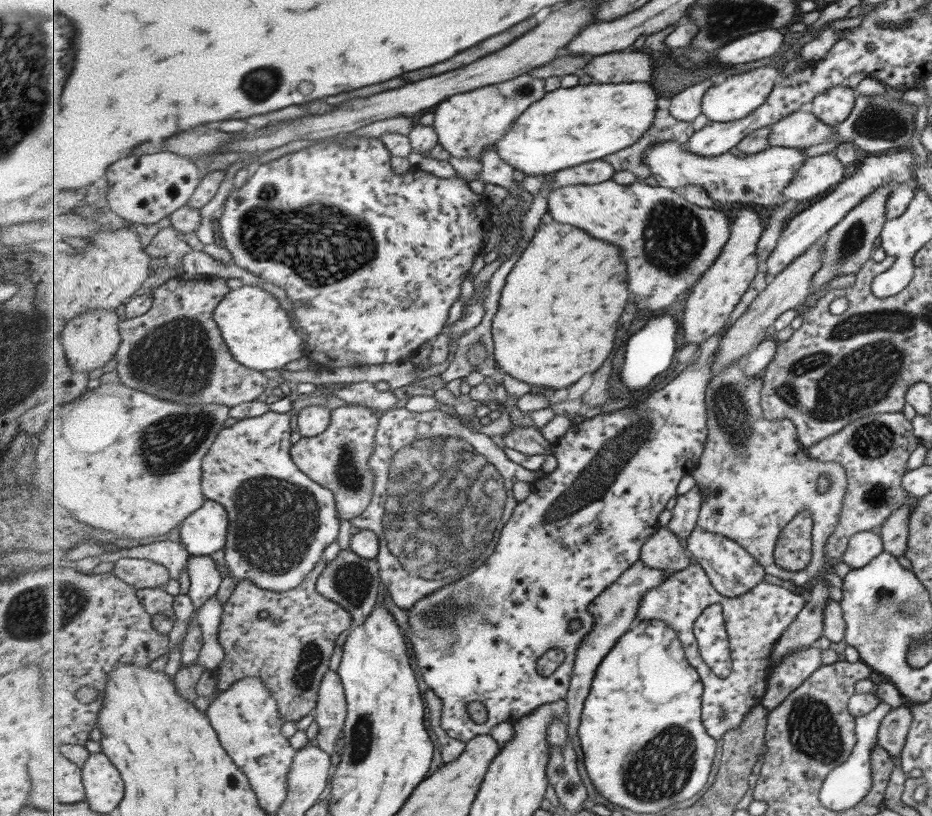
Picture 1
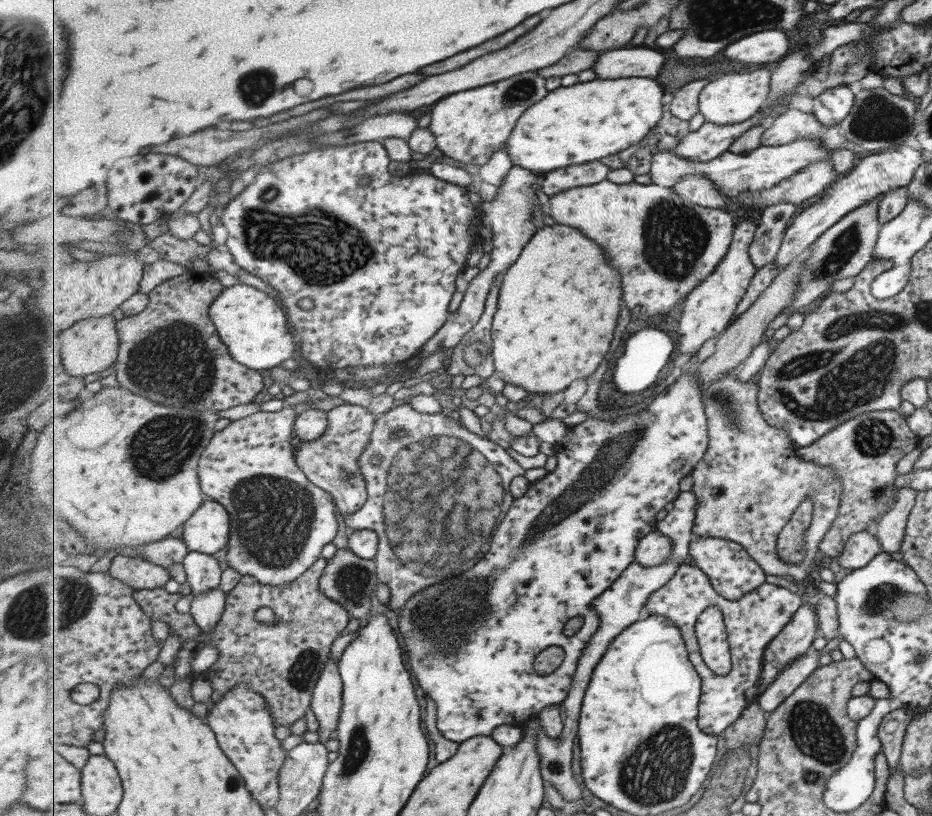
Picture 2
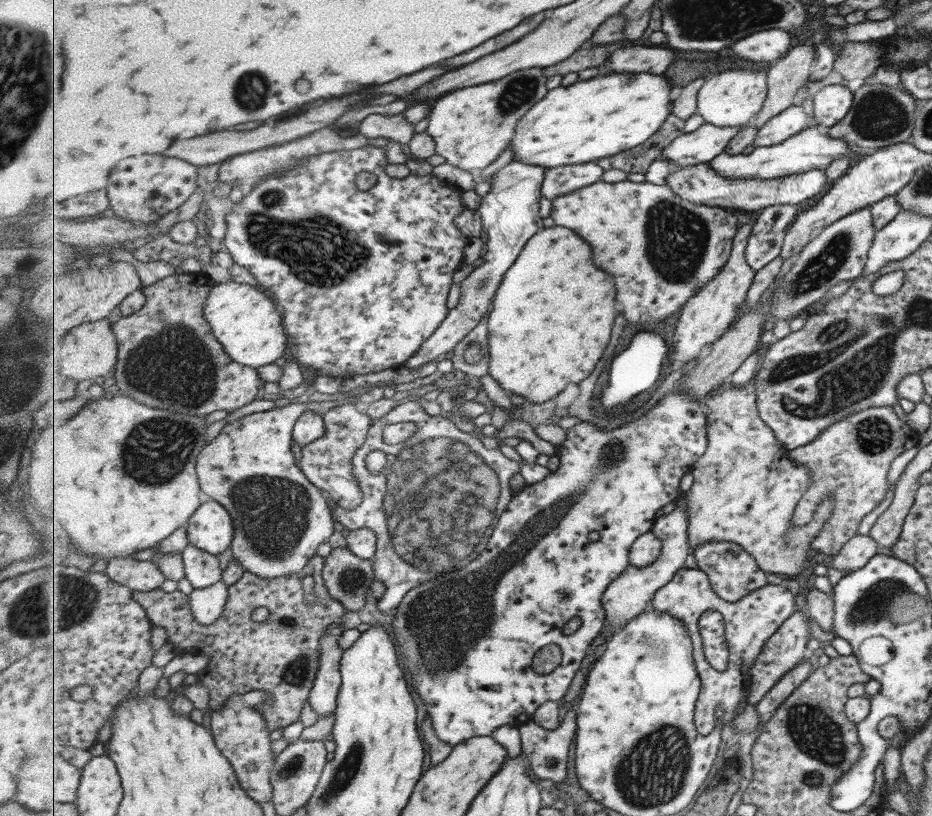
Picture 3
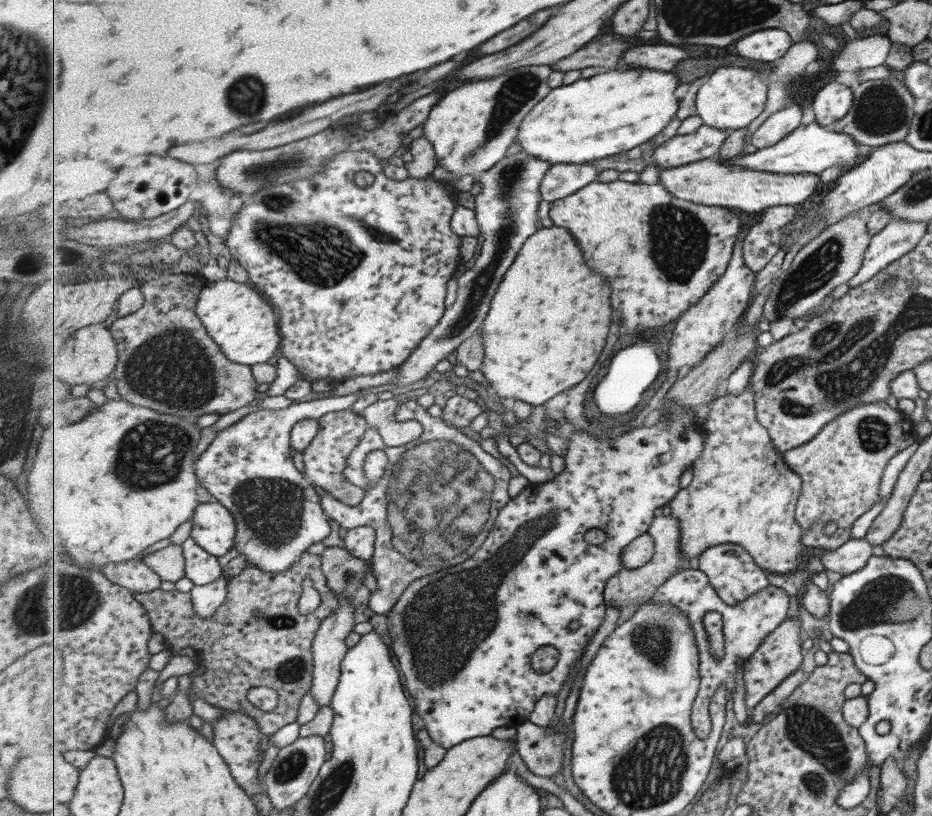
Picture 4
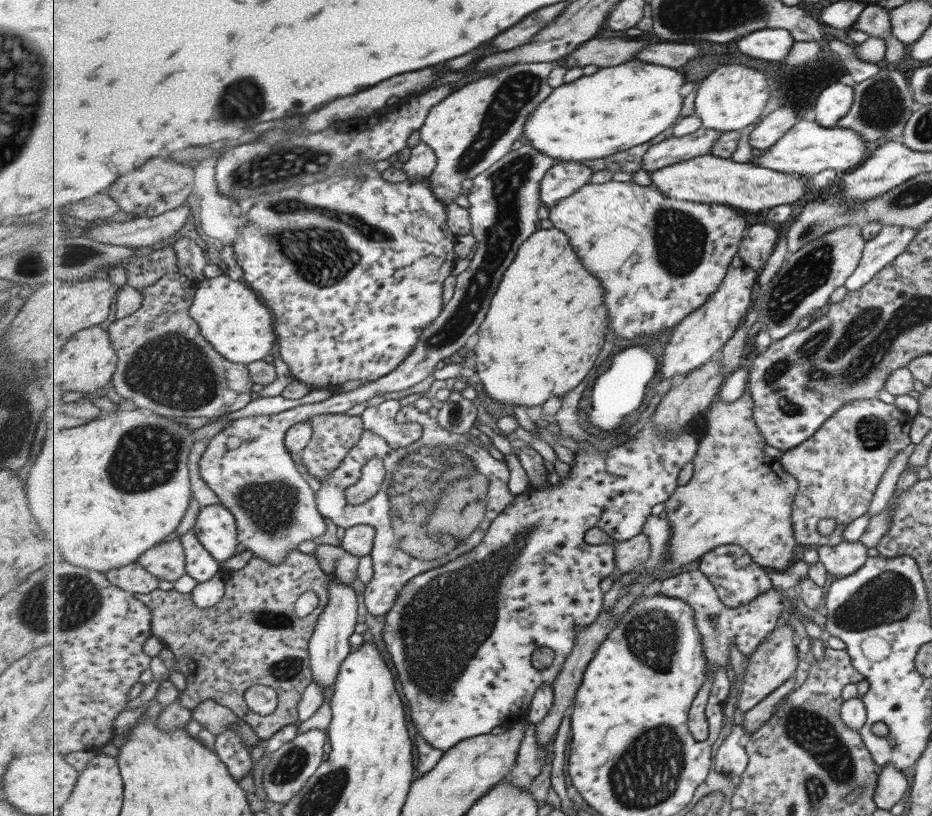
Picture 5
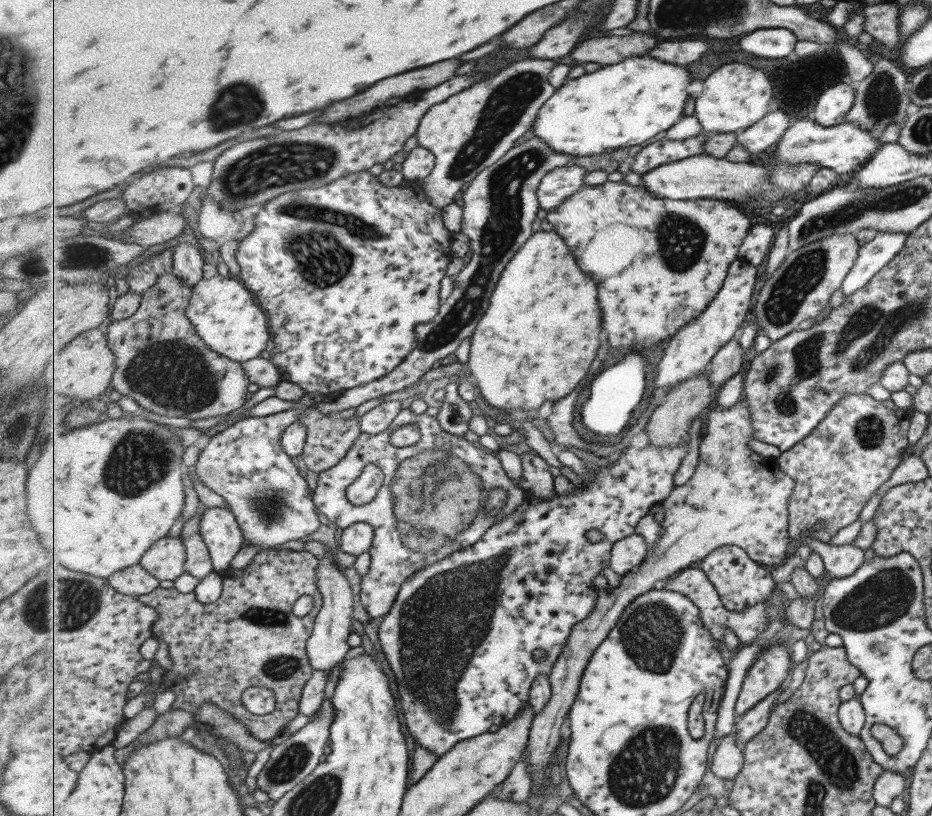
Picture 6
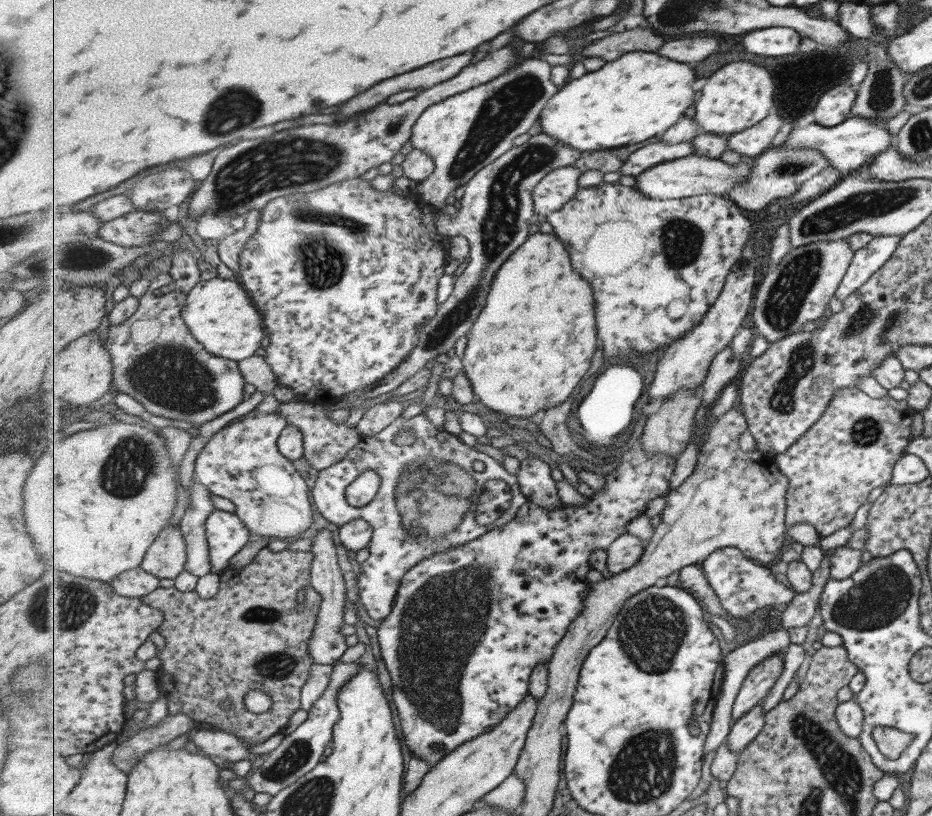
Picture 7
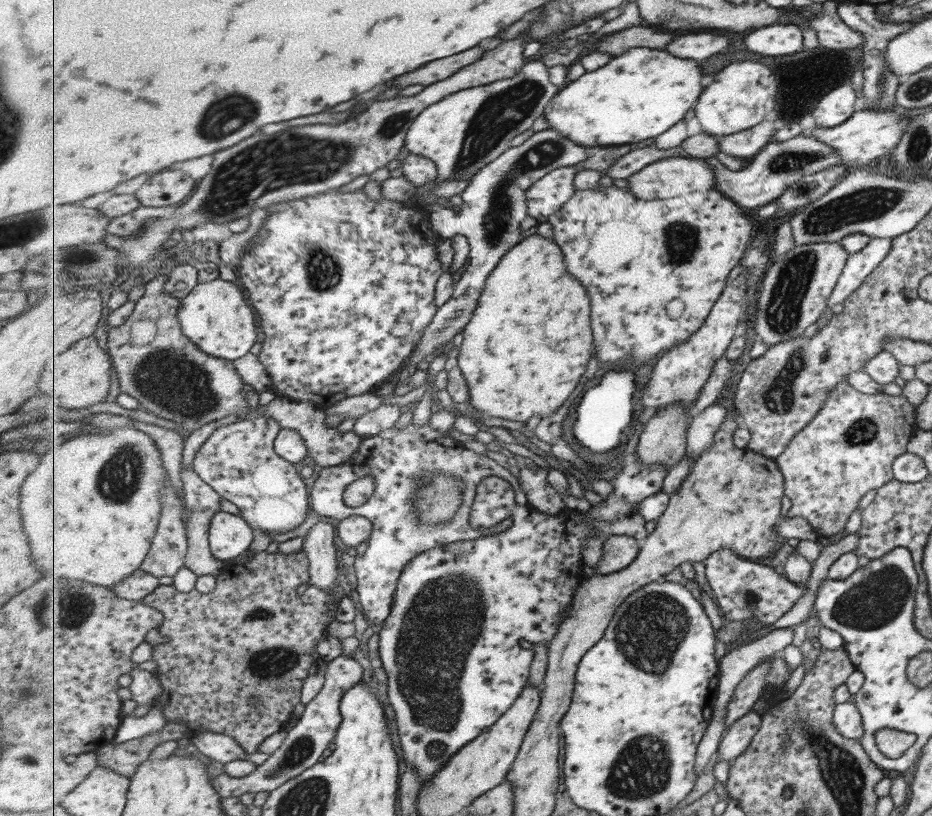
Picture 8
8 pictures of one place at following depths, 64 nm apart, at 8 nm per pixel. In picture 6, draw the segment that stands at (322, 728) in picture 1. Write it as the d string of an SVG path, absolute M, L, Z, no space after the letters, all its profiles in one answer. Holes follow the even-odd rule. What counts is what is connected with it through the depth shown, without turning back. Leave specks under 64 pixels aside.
M328 544L327 554L320 559L320 570L317 573L319 577L319 589L323 594L323 606L316 618L314 633L310 640L306 643L307 655L314 670L335 670L345 656L349 654L351 646L349 646L349 636L353 634L353 618L355 618L355 594L351 590L349 580L336 564L337 560L331 556L331 549Z

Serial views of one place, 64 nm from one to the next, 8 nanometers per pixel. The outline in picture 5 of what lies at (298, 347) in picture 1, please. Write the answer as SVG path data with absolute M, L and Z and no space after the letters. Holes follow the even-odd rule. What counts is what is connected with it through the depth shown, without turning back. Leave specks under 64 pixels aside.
M221 274L200 281L191 314L192 318L198 320L201 334L230 362L247 365L266 361L277 344L278 334L272 311L243 279L231 280Z

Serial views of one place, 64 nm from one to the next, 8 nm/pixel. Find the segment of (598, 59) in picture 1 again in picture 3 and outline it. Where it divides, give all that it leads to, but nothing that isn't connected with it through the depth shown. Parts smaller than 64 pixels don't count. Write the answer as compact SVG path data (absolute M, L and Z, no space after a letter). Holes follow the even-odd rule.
M634 45L616 48L607 59L605 68L609 74L661 74L675 60L675 48L667 45Z

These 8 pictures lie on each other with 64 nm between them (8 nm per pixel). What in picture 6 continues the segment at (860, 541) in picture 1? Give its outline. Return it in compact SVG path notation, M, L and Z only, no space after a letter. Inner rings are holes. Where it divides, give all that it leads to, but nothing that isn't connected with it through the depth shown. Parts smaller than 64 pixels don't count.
M811 530L803 532L801 544L805 544L823 561L824 570L837 578L843 578L853 574L864 562L863 549L845 545L828 545L819 542L811 536Z

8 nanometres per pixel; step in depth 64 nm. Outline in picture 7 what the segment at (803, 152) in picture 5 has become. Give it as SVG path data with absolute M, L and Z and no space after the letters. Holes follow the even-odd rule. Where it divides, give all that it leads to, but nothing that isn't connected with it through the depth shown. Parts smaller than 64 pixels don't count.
M847 116L846 120L839 125L828 127L817 123L810 123L806 126L794 125L793 130L783 143L785 148L817 150L829 162L829 167L835 168L845 175L853 172L853 170L860 171L874 156L893 144L894 136L890 136L888 133L885 122L873 124L871 120L865 120L865 118L859 118L859 116Z

